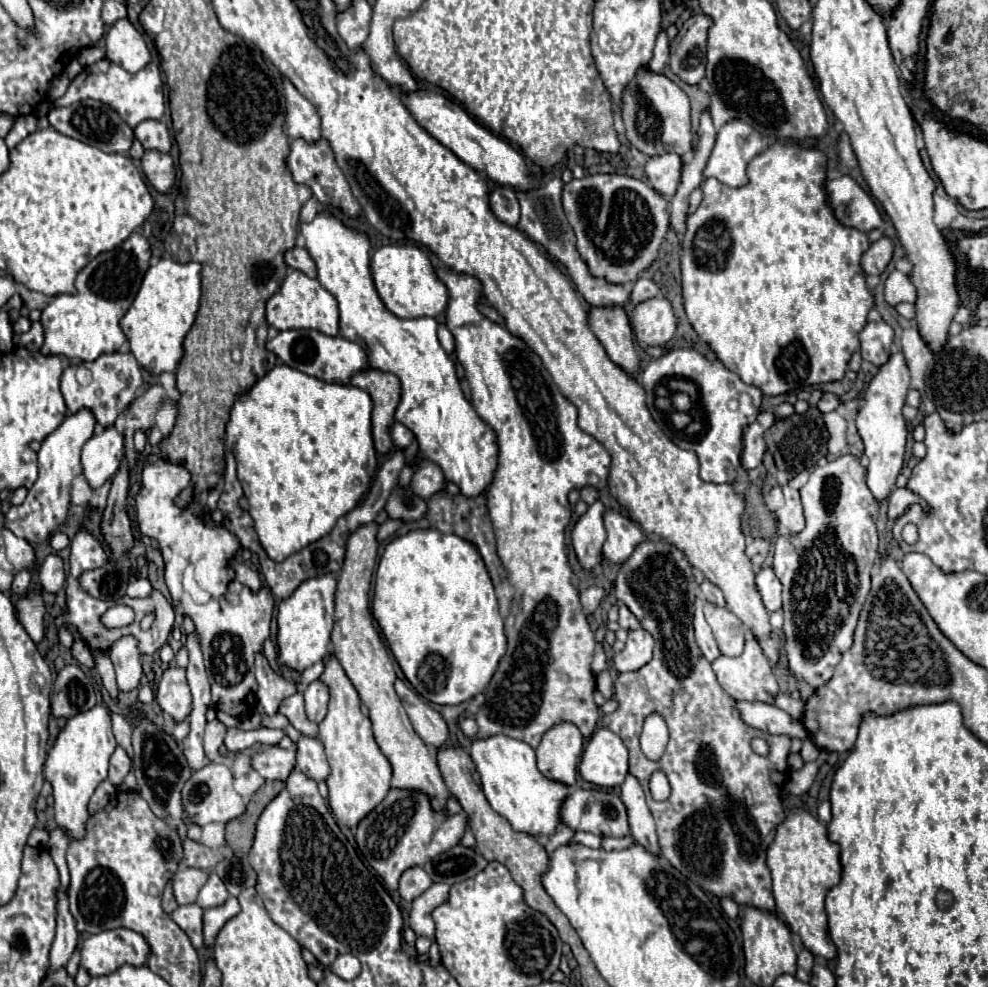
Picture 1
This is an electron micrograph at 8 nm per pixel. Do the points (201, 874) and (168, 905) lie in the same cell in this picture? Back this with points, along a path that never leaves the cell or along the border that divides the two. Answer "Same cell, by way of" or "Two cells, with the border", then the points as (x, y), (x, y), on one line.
Two cells, with the border (172, 880), (174, 881), (173, 893), (178, 905)

